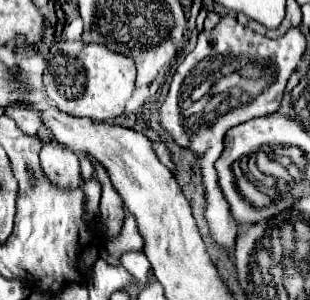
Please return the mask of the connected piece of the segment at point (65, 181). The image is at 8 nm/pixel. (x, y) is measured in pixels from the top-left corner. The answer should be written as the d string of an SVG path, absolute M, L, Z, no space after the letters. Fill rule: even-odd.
M44 146L40 152L42 170L44 174L58 186L64 188L80 188L82 176L80 176L80 162L78 156L72 150L66 150L64 146Z

